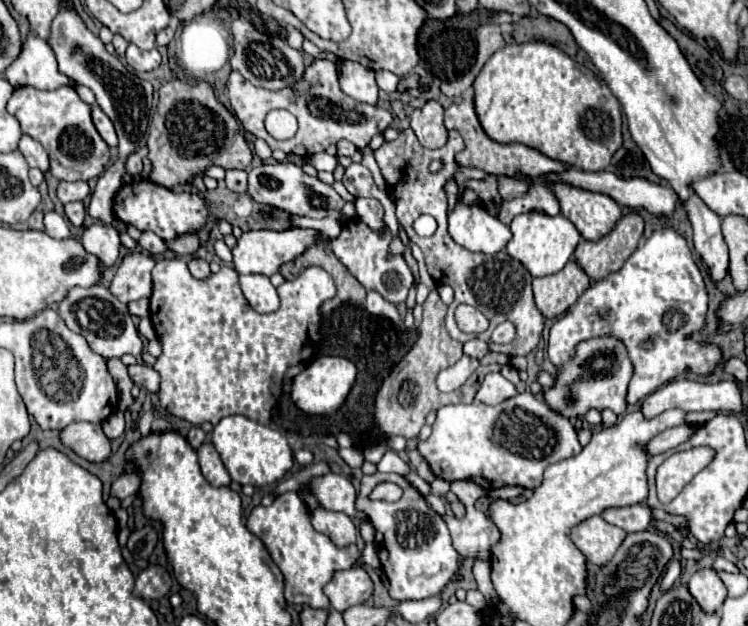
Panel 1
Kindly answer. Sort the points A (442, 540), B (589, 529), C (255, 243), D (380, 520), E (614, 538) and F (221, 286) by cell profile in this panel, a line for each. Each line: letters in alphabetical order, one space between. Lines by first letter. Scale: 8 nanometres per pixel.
A D
B E
C
F

